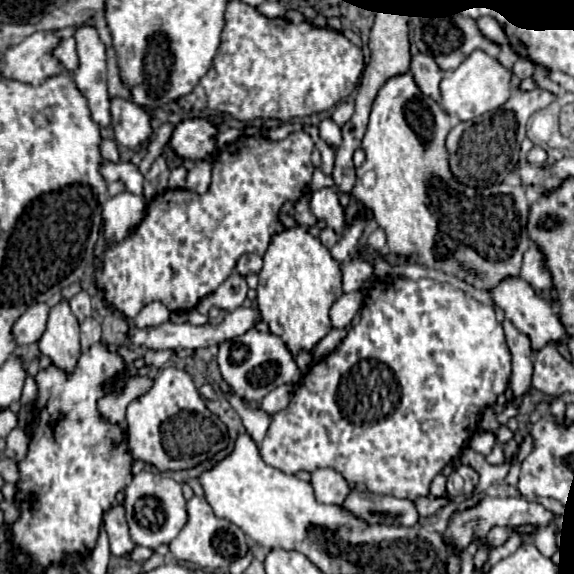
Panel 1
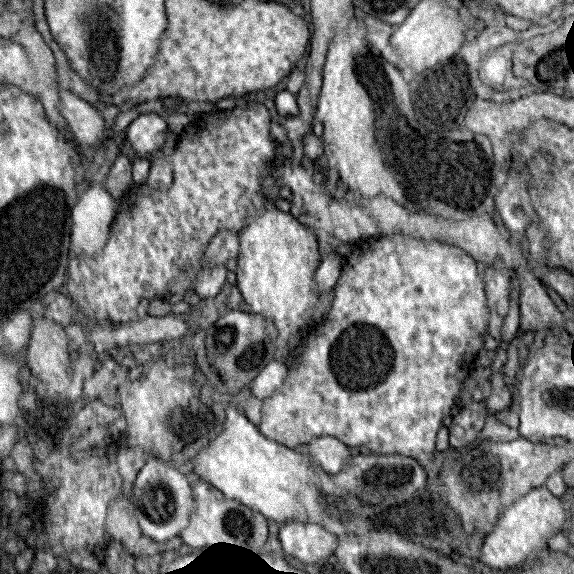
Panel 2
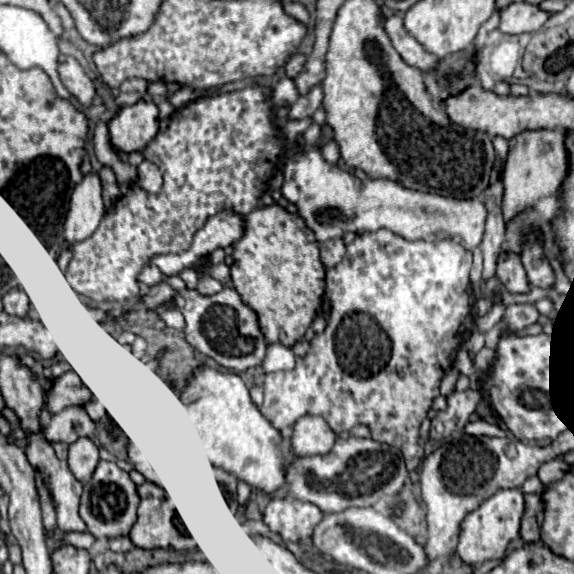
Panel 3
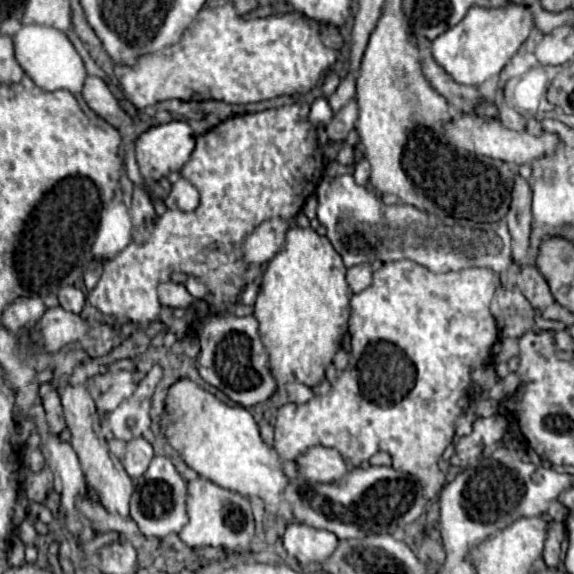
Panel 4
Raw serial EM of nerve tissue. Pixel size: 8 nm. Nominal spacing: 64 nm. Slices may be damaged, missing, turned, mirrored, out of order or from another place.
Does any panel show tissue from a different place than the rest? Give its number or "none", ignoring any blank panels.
none

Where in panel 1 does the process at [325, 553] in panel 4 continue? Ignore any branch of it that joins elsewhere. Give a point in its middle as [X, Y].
[289, 570]

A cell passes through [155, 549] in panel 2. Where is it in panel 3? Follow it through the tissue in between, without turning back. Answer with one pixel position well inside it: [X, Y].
[78, 540]

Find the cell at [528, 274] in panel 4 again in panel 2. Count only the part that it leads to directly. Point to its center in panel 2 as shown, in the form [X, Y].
[537, 312]

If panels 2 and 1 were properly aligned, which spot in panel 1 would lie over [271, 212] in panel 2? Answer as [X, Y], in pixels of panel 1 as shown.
[300, 236]

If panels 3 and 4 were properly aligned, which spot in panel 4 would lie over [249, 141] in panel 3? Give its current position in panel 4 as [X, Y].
[288, 158]

